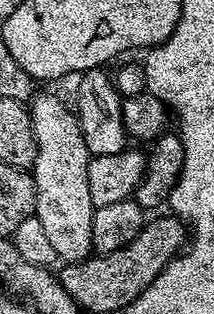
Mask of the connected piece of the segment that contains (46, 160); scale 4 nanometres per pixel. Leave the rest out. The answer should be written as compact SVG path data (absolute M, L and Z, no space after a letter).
M36 94L29 104L33 133L37 137L37 157L33 168L35 214L46 230L47 240L64 264L79 263L93 255L95 206L89 197L88 153L79 128L79 116L55 95Z

